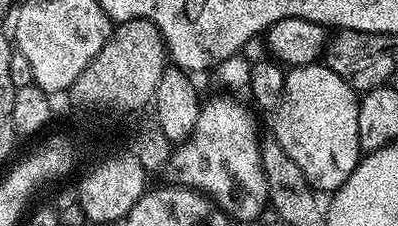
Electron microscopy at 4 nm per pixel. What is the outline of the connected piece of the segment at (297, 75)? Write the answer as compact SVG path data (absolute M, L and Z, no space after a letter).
M322 62L291 67L285 75L283 96L272 116L272 135L284 154L300 166L311 188L322 194L333 194L349 178L360 159L359 93Z

